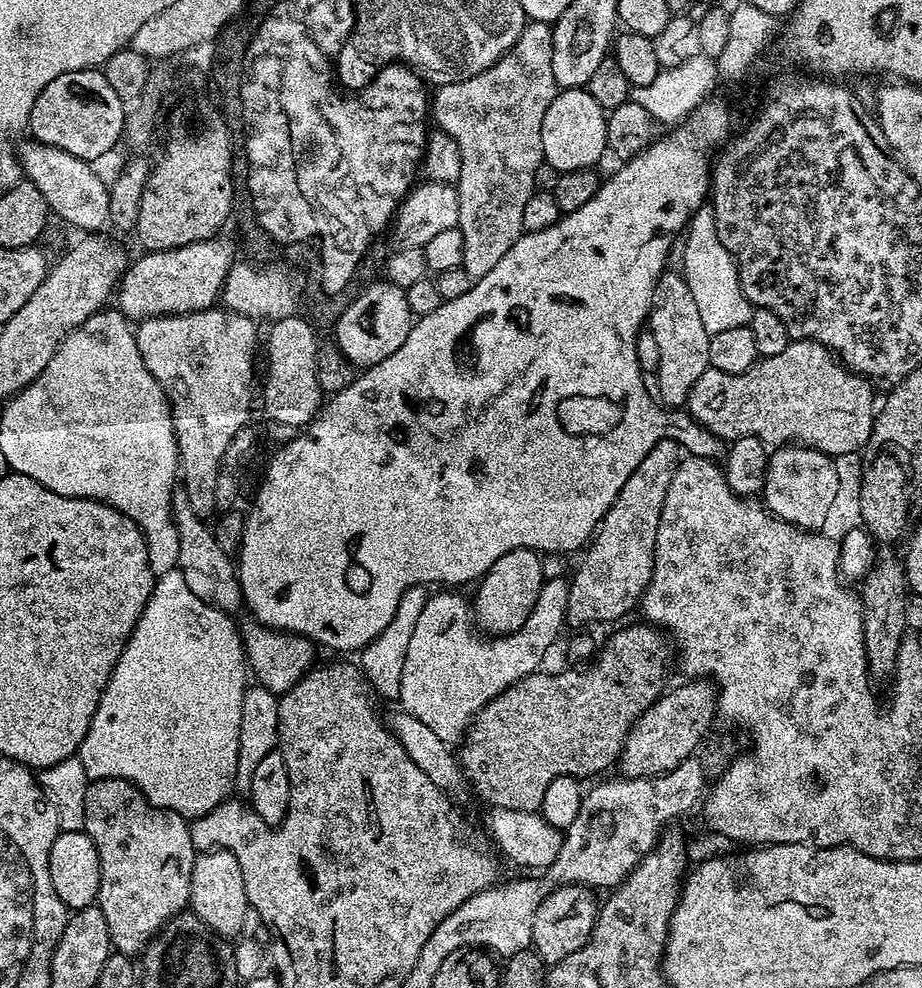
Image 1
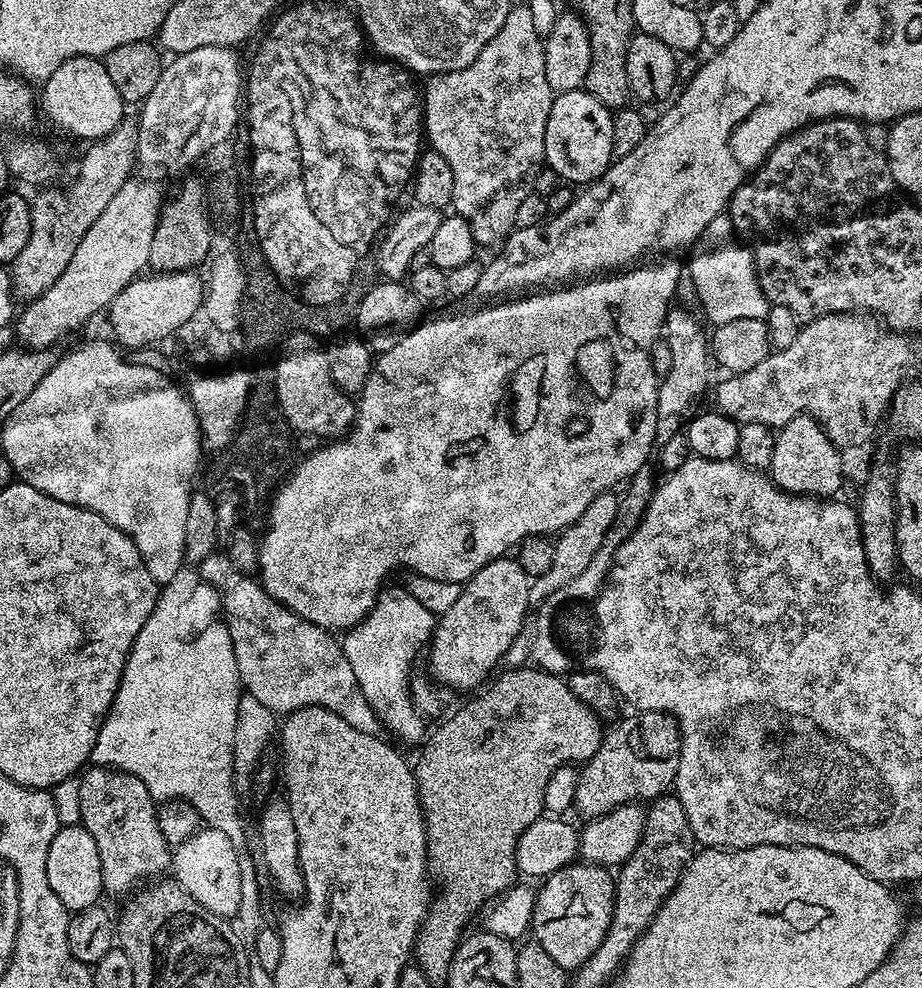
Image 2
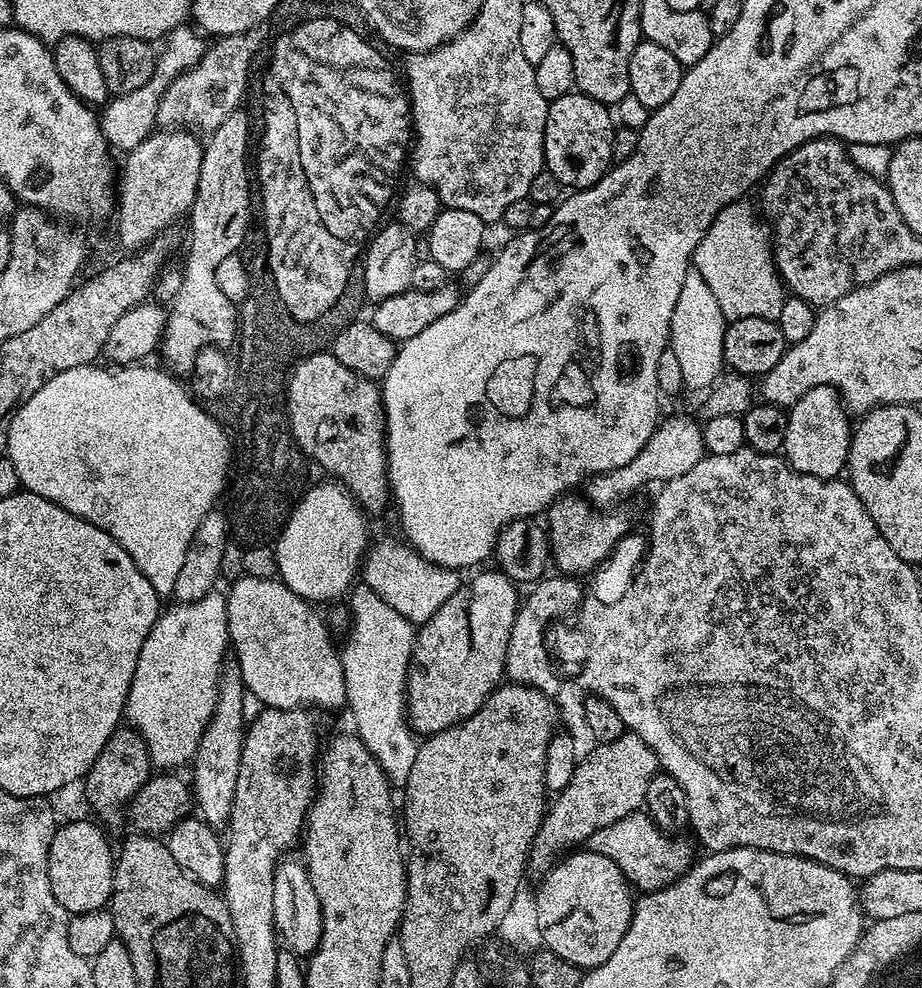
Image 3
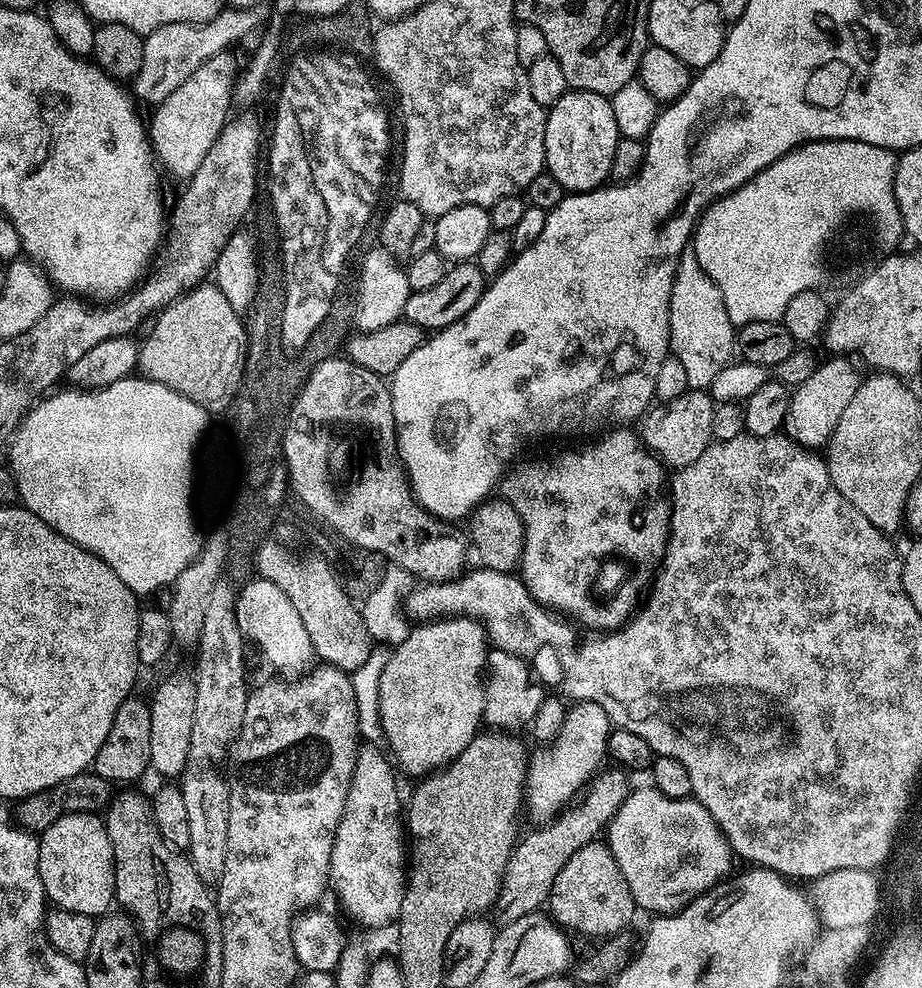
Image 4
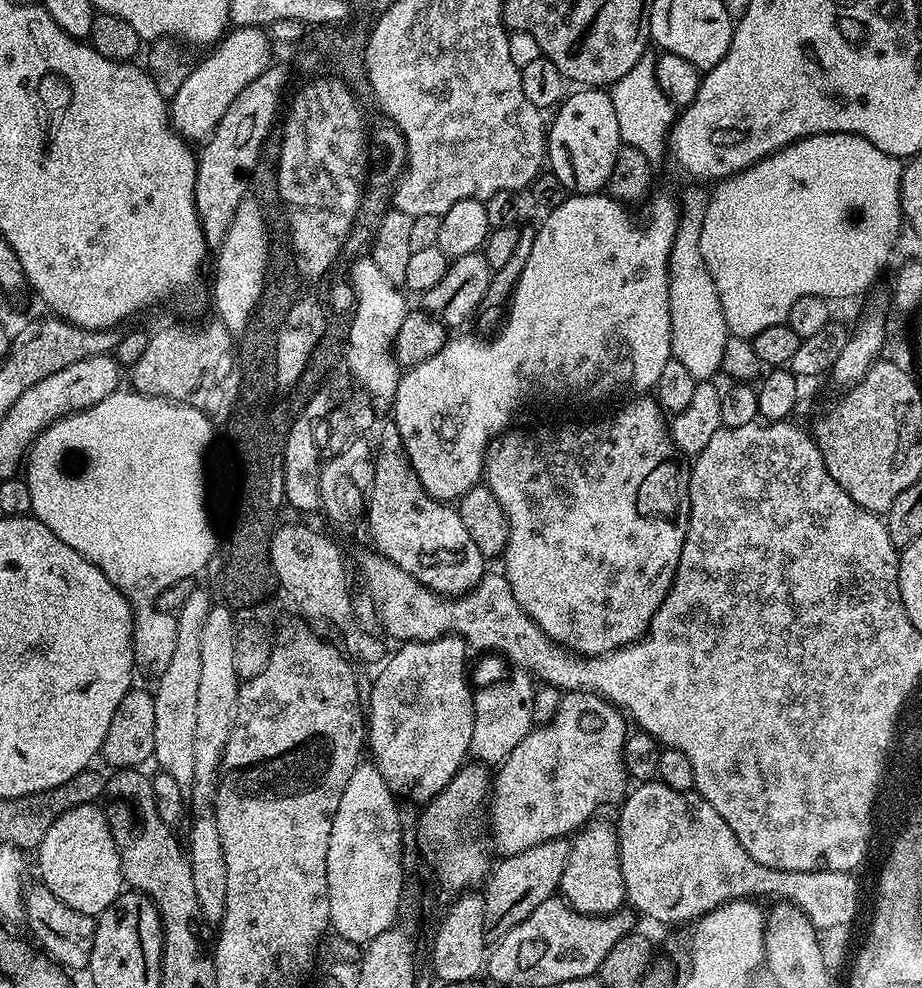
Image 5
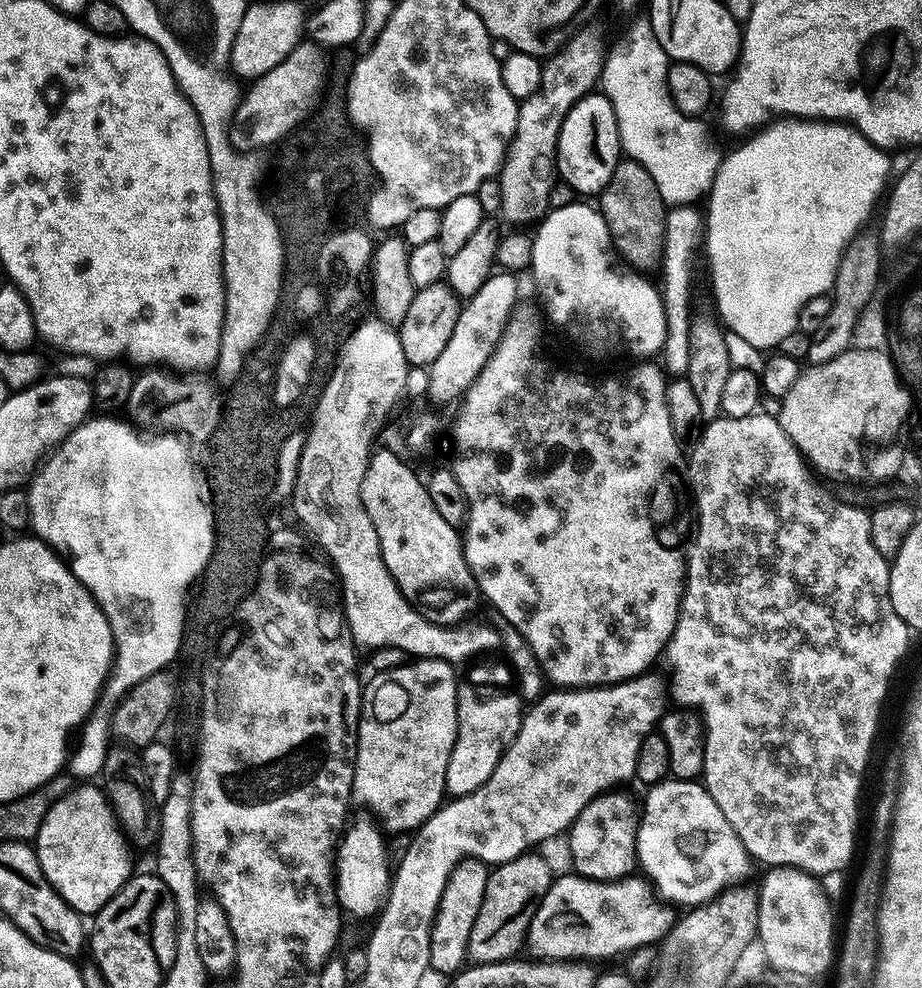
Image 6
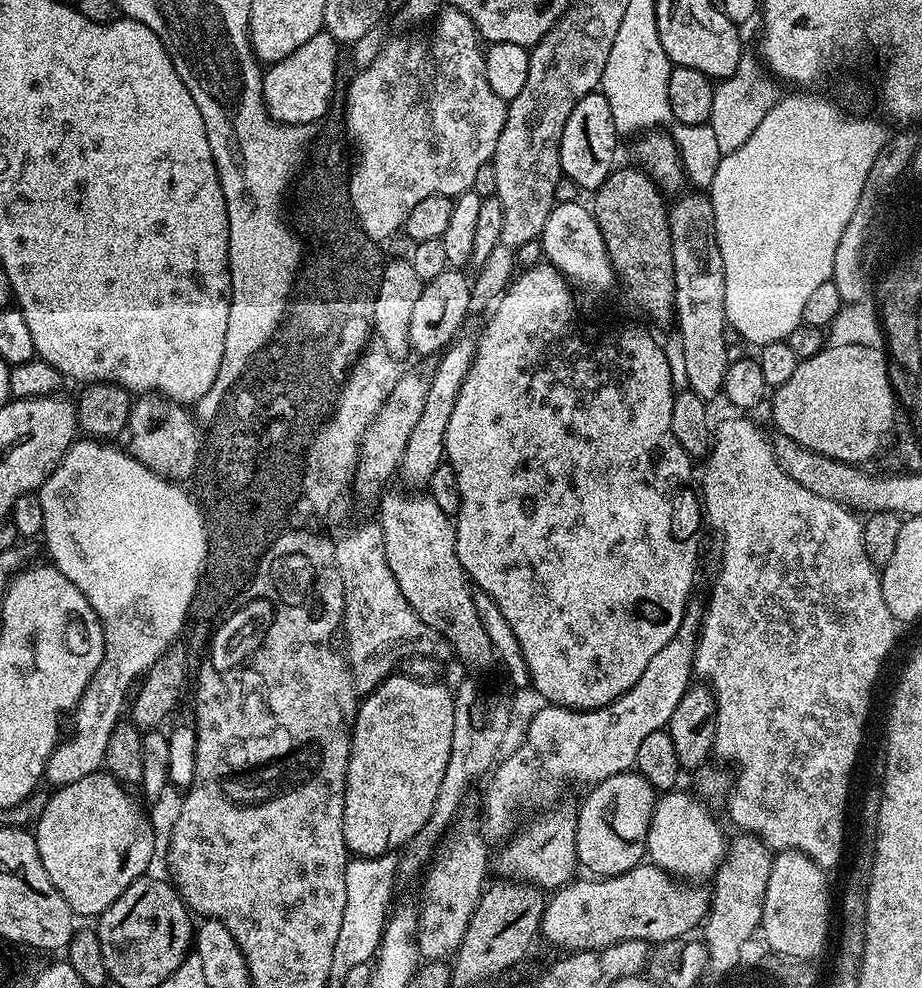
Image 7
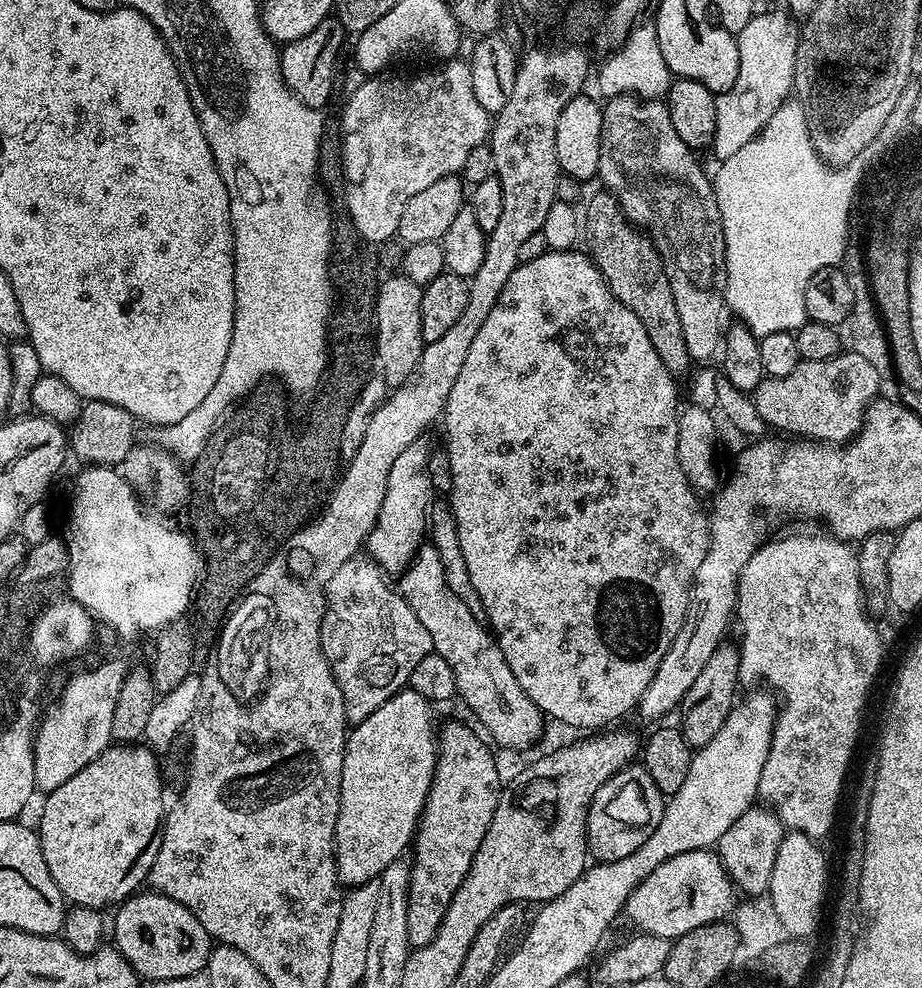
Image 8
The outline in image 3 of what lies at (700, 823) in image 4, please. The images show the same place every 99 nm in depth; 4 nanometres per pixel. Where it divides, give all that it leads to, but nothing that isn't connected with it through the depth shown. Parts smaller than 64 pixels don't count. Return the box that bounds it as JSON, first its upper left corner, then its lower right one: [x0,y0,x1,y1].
[586,812,696,892]

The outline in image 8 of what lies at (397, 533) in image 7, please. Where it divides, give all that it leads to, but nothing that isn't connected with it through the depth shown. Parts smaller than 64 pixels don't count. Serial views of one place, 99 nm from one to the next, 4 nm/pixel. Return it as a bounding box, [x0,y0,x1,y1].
[398,543,540,748]

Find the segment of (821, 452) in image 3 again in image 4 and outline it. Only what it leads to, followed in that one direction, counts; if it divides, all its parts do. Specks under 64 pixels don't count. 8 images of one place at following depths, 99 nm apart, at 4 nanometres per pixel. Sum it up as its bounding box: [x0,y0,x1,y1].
[783,358,862,449]

